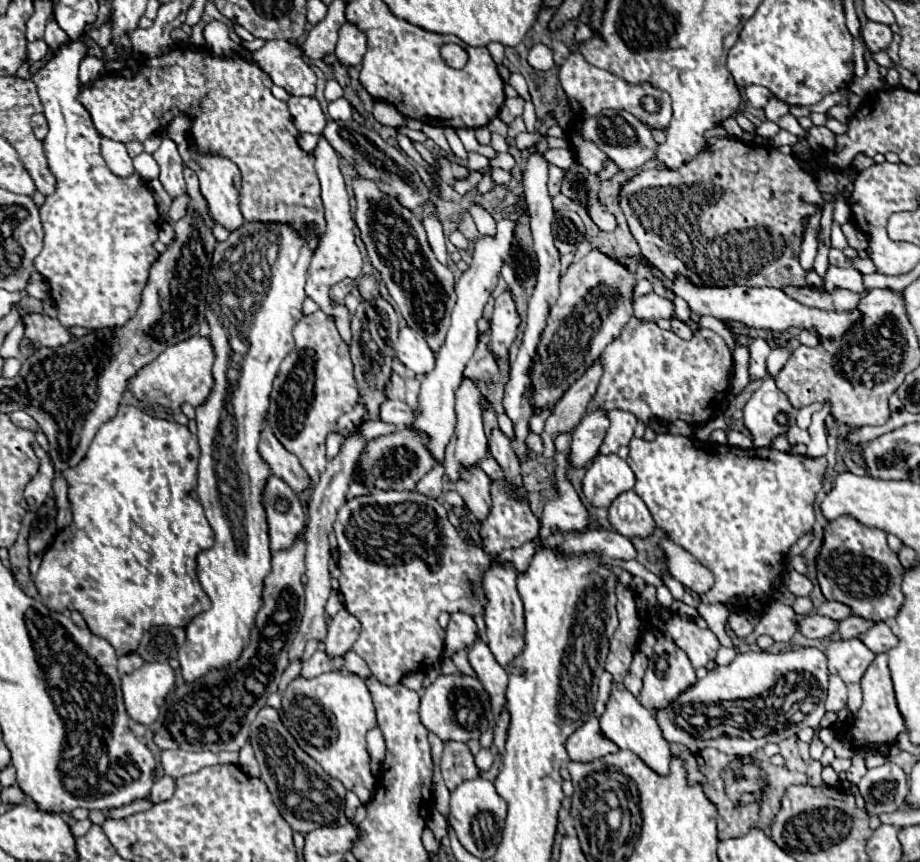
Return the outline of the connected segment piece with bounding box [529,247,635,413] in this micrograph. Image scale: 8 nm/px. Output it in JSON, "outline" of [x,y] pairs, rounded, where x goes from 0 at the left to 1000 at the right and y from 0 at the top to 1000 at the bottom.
{"outline":[[[649,287],[616,310],[610,319],[608,347],[597,358],[595,379],[575,426],[579,479],[601,474],[618,444],[627,442],[655,412],[658,403],[673,391],[677,377],[688,368],[688,335],[690,317]]]}

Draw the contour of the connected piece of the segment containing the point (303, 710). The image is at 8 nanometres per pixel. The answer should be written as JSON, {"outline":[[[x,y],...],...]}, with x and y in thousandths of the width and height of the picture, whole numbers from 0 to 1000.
{"outline":[[[377,778],[351,781],[342,788],[323,785],[308,804],[305,836],[321,855],[325,867],[336,874],[360,901],[384,918],[392,932],[408,920],[408,904],[401,894],[401,874],[397,853],[410,841],[403,804],[390,783]]]}

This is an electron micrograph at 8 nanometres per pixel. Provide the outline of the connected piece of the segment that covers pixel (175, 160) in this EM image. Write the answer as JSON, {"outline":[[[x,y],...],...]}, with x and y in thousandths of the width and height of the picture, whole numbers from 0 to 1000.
{"outline":[[[179,159],[175,171],[166,177],[168,187],[173,189],[175,194],[175,203],[173,203],[173,210],[177,212],[179,222],[190,231],[190,229],[197,229],[201,224],[201,210],[199,210],[199,187],[192,177],[192,168]]]}

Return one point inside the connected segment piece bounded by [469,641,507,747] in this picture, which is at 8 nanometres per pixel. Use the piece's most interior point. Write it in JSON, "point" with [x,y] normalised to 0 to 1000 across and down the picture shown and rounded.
{"point":[536,785]}

